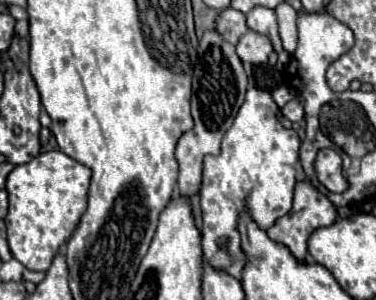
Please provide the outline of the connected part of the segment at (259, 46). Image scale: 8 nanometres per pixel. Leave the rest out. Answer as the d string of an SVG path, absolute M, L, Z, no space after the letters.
M248 31L236 45L236 53L244 63L252 65L266 65L268 55L272 53L272 45L264 35Z

